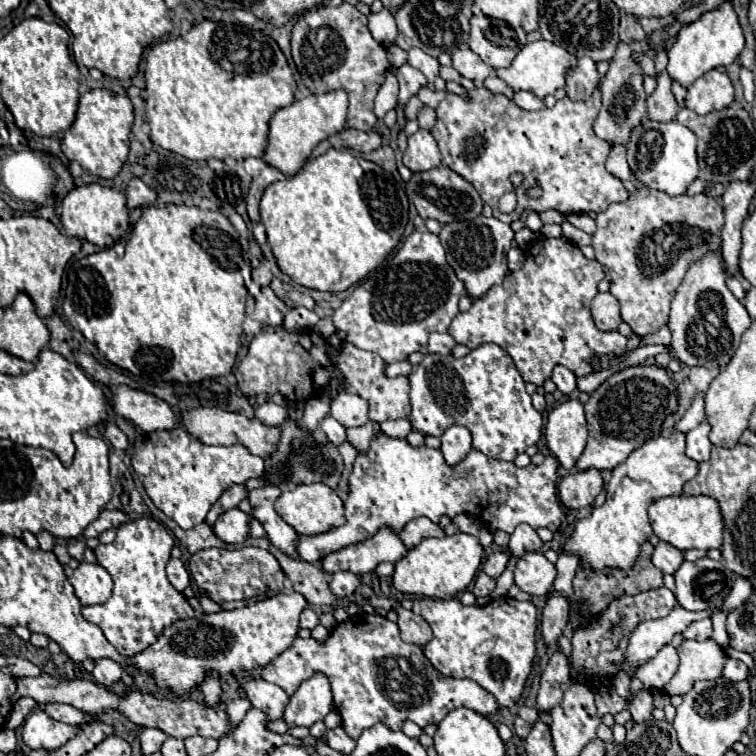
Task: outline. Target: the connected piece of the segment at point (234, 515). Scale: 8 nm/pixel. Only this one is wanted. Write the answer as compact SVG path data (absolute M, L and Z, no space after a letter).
M232 508L216 520L212 530L222 542L238 544L238 542L244 542L248 536L248 522L250 522L250 514L244 514L242 510Z

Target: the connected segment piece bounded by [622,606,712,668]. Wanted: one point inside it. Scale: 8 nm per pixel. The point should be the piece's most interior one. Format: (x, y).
(649, 637)

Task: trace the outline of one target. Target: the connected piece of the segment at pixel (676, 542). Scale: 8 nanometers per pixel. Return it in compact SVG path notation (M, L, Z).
M680 494L680 496L658 498L650 504L648 516L650 516L654 534L678 550L690 550L690 548L710 550L710 548L722 546L722 530L724 530L722 514L720 514L718 502L708 496Z

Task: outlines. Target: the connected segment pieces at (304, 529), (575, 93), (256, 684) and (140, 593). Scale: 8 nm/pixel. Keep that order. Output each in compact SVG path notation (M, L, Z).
M298 484L294 488L288 488L282 492L282 496L276 500L274 506L276 506L276 512L302 536L322 534L346 522L342 498L338 496L336 490L324 484Z
M578 58L576 66L566 72L566 94L570 100L586 100L600 82L596 62L590 58Z
M244 676L238 680L238 686L246 692L252 706L266 712L270 720L282 718L284 706L288 702L288 694L284 694L280 686L270 684L260 676Z
M138 518L128 524L122 524L116 530L116 538L110 544L100 544L94 554L98 564L112 576L114 588L112 596L106 604L98 608L82 608L82 616L96 624L108 642L120 650L124 656L140 654L146 650L164 626L170 626L176 620L192 618L194 610L186 602L184 594L180 594L170 580L166 578L166 562L170 560L170 550L174 546L172 536L168 530L152 520L152 518Z

